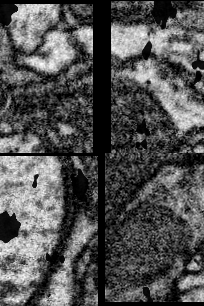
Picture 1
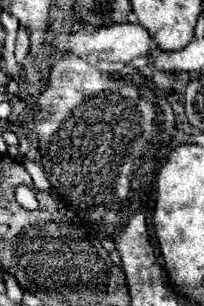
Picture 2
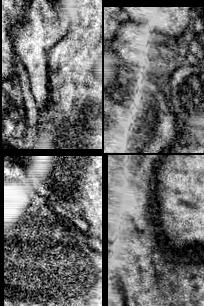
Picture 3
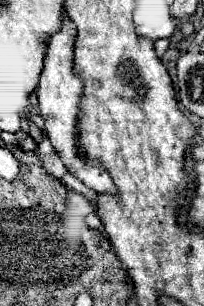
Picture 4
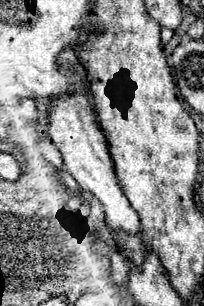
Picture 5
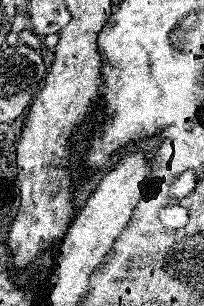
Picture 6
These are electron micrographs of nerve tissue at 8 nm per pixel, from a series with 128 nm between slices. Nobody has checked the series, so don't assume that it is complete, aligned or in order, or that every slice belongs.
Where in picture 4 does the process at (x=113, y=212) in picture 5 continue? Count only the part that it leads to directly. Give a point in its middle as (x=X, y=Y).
(x=59, y=92)

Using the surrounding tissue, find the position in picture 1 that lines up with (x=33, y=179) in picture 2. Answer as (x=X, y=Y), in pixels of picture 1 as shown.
(x=179, y=162)

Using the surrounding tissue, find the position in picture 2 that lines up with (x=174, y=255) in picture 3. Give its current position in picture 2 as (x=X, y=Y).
(x=185, y=265)

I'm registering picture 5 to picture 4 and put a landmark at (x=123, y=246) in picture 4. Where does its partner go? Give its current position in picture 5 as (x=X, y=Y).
(x=120, y=240)

